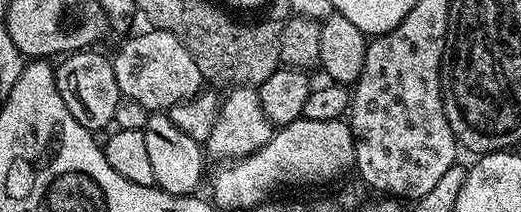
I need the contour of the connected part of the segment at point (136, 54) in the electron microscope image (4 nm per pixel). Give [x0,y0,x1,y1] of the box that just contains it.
[112,29,204,113]

